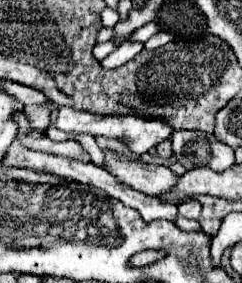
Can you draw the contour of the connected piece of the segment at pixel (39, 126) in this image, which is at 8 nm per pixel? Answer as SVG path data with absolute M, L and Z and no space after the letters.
M31 105L25 106L24 112L35 130L47 130L50 125L50 109L46 109L43 105Z

